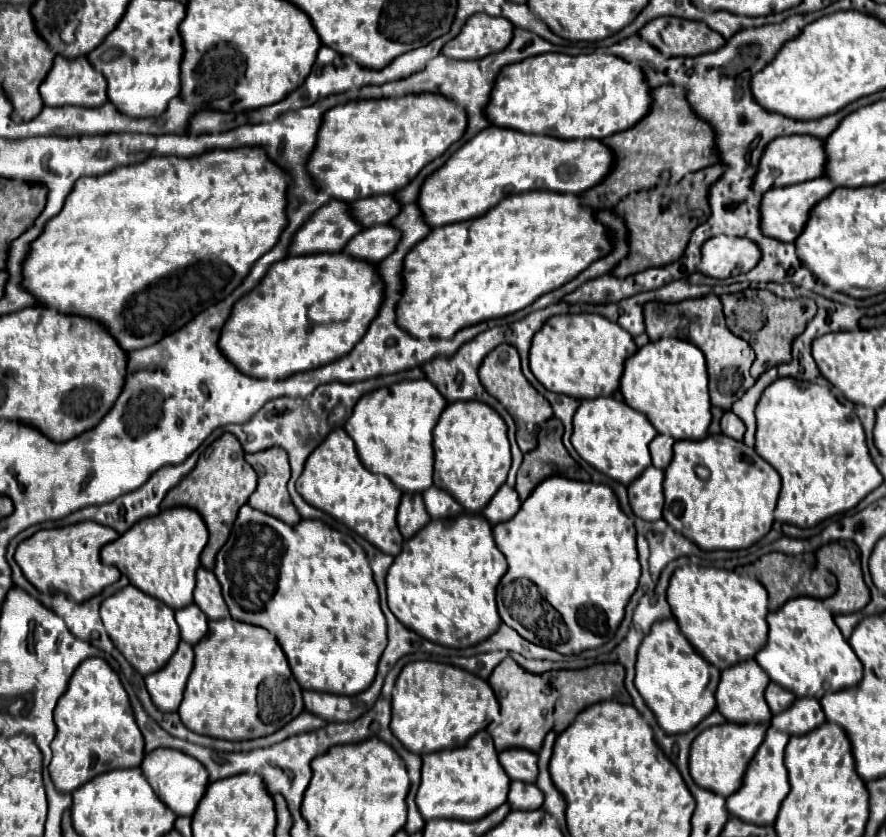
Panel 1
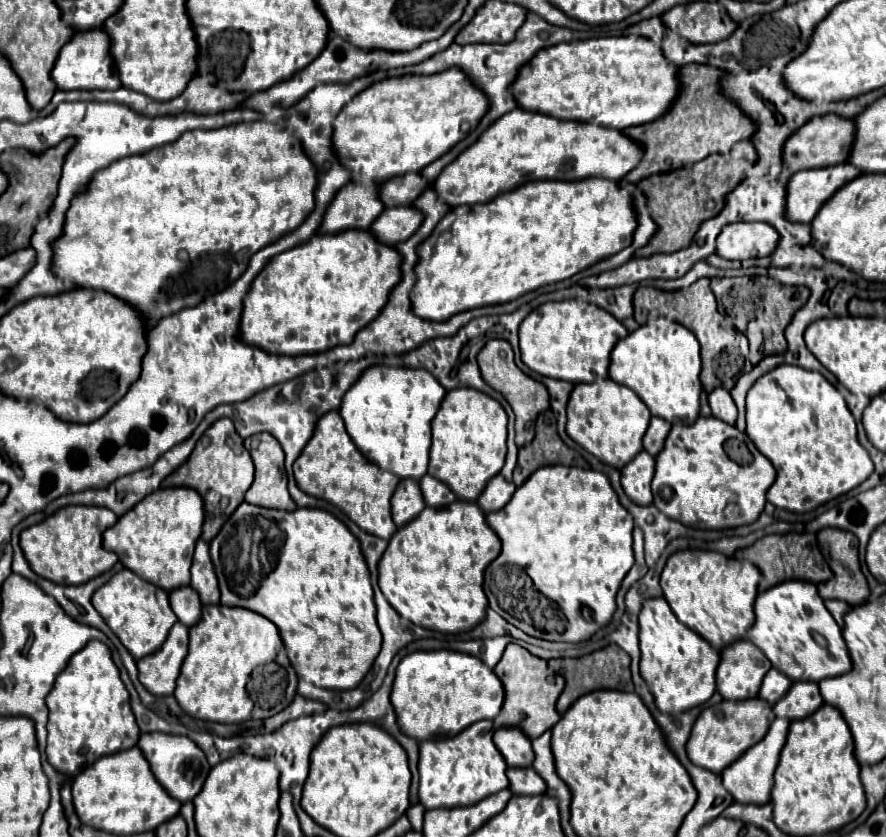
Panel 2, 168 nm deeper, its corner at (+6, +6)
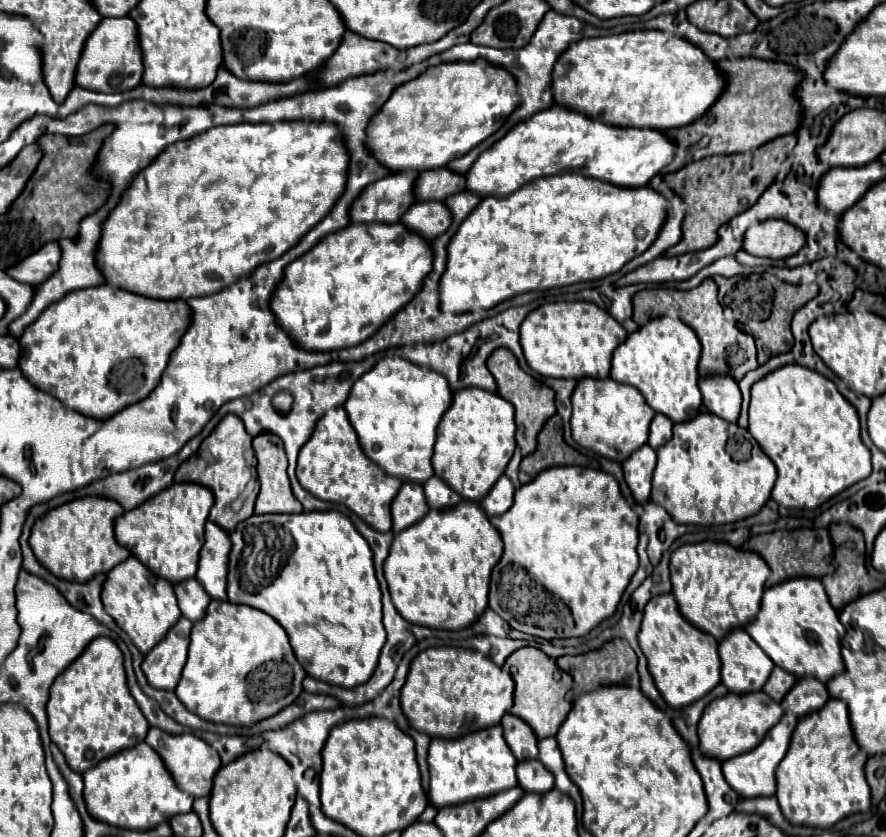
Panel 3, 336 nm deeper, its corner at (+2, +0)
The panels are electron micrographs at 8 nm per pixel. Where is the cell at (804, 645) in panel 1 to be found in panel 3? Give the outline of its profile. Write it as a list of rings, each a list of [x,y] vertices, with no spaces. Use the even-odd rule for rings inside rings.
[[[789,579],[787,583],[769,587],[763,595],[759,615],[745,627],[745,631],[777,667],[785,671],[797,669],[789,671],[797,679],[815,677],[821,683],[827,683],[831,677],[845,671],[841,659],[845,627],[841,625],[837,611],[831,607],[819,579]]]

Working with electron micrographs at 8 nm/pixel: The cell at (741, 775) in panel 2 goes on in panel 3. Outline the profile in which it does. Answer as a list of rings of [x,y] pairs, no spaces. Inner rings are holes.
[[[783,715],[781,723],[777,723],[767,733],[767,739],[763,739],[763,743],[759,743],[759,747],[755,747],[755,751],[747,753],[747,755],[739,755],[739,759],[729,759],[727,763],[723,763],[723,775],[725,775],[727,783],[741,797],[753,799],[753,797],[773,797],[775,795],[775,769],[789,749],[789,741],[791,741],[791,733],[793,733],[795,725],[797,725],[797,719],[791,719],[791,715]]]

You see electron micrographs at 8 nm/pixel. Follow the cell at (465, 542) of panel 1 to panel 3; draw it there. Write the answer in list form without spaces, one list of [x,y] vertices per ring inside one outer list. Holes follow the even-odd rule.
[[[461,501],[455,507],[447,509],[431,509],[419,523],[407,527],[397,533],[385,559],[385,579],[389,585],[391,601],[397,611],[409,623],[431,627],[431,629],[447,629],[457,631],[473,625],[479,615],[487,609],[487,593],[489,593],[489,575],[491,569],[499,563],[503,555],[503,541],[499,531],[489,523],[489,517],[475,501]]]

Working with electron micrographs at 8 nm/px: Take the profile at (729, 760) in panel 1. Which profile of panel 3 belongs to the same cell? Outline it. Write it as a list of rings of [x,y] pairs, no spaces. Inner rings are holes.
[[[763,691],[747,695],[727,693],[725,697],[711,701],[703,711],[703,717],[699,721],[699,749],[705,757],[717,761],[727,761],[731,757],[743,755],[755,749],[765,739],[769,729],[779,723],[781,717],[783,717],[781,705]]]

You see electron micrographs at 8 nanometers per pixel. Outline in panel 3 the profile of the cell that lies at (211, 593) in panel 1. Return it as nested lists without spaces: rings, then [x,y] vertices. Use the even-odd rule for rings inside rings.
[[[211,521],[205,525],[205,543],[199,553],[199,569],[197,569],[197,581],[203,585],[203,589],[209,593],[211,599],[225,601],[227,599],[227,551],[229,551],[229,539],[227,533],[223,533],[219,527],[215,527]]]

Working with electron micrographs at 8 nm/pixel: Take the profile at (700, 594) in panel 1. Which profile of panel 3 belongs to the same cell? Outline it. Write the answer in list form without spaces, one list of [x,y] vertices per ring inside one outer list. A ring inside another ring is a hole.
[[[727,543],[683,545],[671,555],[671,593],[677,599],[681,615],[703,633],[723,639],[731,629],[745,627],[761,607],[761,595],[769,577],[767,563],[759,555],[735,549]]]

